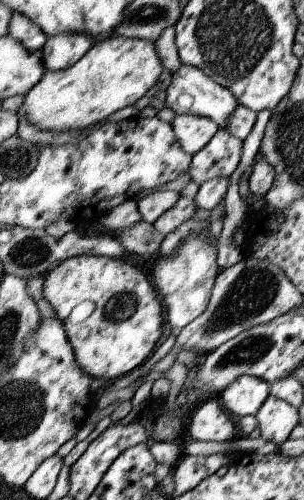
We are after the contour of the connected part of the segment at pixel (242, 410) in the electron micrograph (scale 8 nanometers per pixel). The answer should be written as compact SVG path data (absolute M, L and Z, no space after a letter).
M243 375L230 382L218 395L221 405L232 417L255 415L262 402L269 396L268 382Z

